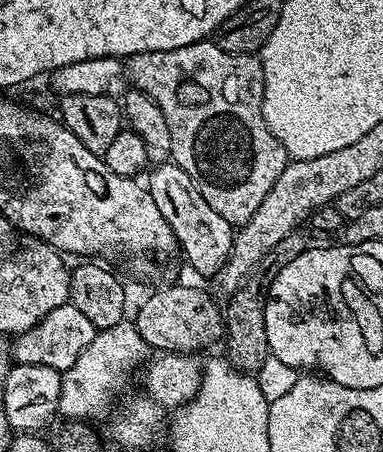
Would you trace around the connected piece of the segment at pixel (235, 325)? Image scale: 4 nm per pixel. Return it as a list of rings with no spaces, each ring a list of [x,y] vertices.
[[[299,234],[288,235],[278,245],[258,261],[258,265],[248,276],[245,283],[239,289],[231,292],[227,296],[228,307],[223,308],[224,333],[226,344],[228,343],[228,352],[226,358],[239,372],[255,373],[259,371],[262,361],[270,354],[268,342],[266,341],[266,301],[268,300],[268,286],[272,283],[274,277],[288,264],[295,255],[299,255],[302,250]]]

